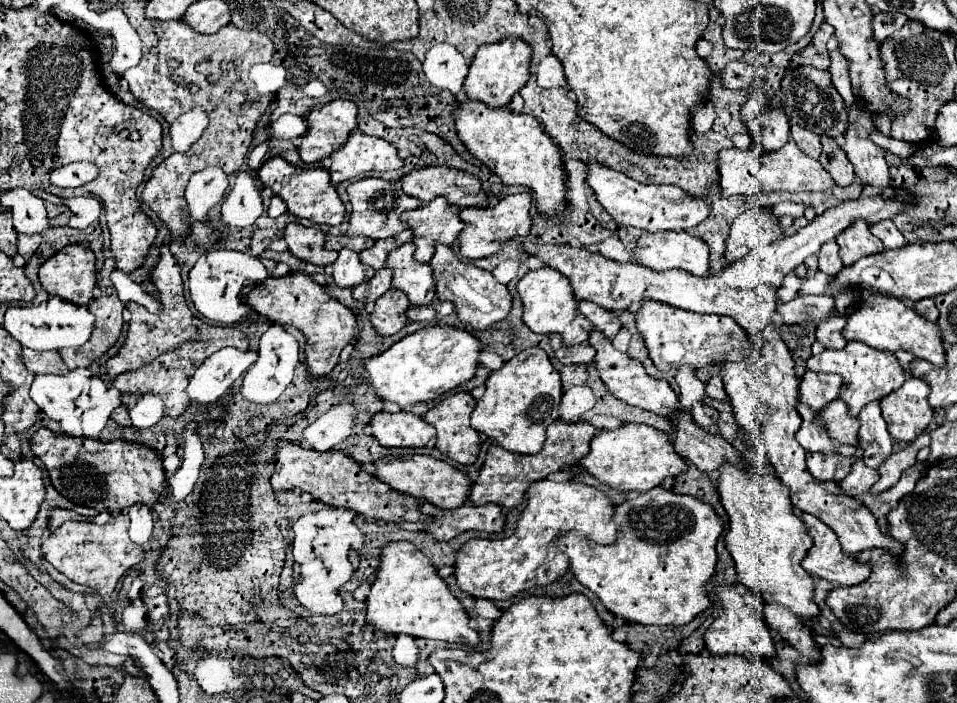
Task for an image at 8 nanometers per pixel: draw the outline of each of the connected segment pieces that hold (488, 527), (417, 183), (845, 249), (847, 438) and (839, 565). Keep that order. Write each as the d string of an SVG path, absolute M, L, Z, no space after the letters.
M497 504L485 506L459 506L455 510L447 510L443 516L425 522L425 532L435 536L435 540L451 540L465 530L481 530L481 532L501 532L505 524L503 508Z
M427 166L411 170L401 178L401 190L423 204L431 202L435 196L445 196L453 206L487 206L487 194L481 188L477 176L449 168L449 166Z
M855 220L847 230L843 230L837 236L837 244L843 266L851 266L865 256L885 250L883 244L877 240L877 236L871 234L869 224L865 220Z
M833 400L831 404L827 404L827 408L817 414L815 424L823 428L827 436L833 436L833 440L841 444L857 444L859 424L847 414L847 406L843 404L843 400Z
M803 514L803 522L813 538L811 550L801 560L801 566L809 574L825 578L837 586L855 586L869 578L869 566L859 564L853 556L845 556L835 532L831 532L827 524L813 514Z

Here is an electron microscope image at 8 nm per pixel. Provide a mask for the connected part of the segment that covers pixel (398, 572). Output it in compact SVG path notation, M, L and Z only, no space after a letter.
M391 542L381 548L381 564L365 604L367 624L379 632L435 638L467 646L479 644L479 634L469 626L465 608L449 592L443 578L437 576L433 564L411 542Z

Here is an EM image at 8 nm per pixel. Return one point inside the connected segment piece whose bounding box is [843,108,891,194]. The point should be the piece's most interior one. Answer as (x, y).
(869, 160)

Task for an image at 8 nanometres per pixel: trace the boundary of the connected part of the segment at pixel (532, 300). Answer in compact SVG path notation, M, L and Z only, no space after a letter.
M541 268L541 270L529 270L519 282L517 292L523 302L523 322L537 334L561 334L563 342L567 346L581 344L589 338L589 332L593 330L593 324L585 320L577 310L577 300L573 296L573 290L569 286L569 280L553 270L553 268Z

